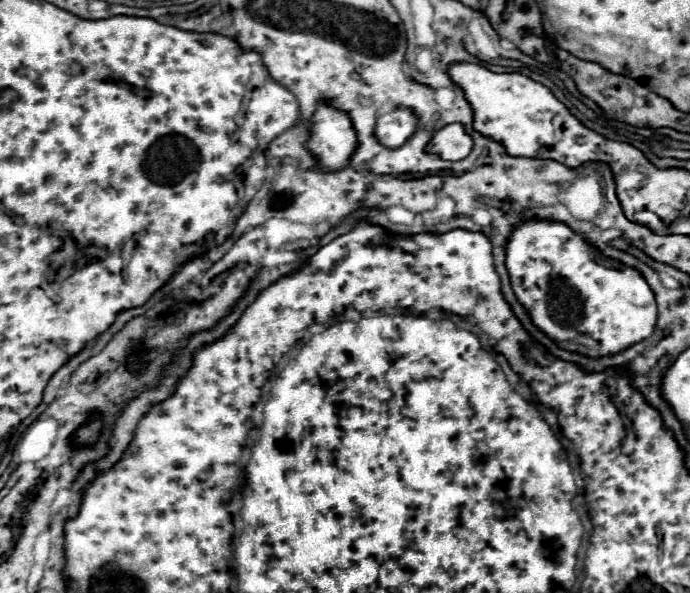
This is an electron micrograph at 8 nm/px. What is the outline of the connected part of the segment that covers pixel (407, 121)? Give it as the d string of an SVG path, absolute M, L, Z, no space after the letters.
M393 108L379 116L375 126L375 136L383 146L397 148L415 132L415 126L417 126L417 118L413 116L411 110Z

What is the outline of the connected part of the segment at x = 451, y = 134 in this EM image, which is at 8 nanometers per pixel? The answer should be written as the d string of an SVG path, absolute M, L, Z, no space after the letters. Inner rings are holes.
M447 124L431 134L431 140L427 144L427 152L441 158L457 162L465 158L473 148L471 138L465 134L461 124Z

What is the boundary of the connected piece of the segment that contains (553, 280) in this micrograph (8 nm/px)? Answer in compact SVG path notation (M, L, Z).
M527 220L517 226L507 242L507 270L511 288L533 324L549 338L569 338L567 342L557 342L563 350L589 358L611 356L648 338L656 327L655 296L645 278L635 268L625 268L623 264L605 258L597 248L587 244L583 236L561 222Z

